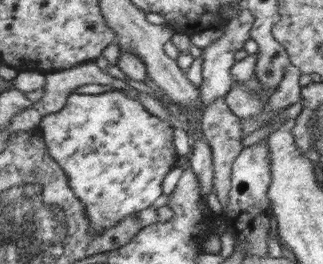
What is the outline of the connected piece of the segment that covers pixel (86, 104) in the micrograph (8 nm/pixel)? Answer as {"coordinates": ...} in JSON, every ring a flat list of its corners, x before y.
{"coordinates":[[119,85,111,87,109,91,103,94,94,95,88,94,85,91,72,93,68,99,67,107,56,114,44,116,39,128,44,132,44,140,46,140,49,155,52,155,55,161,65,169,66,176,69,177,70,187,73,188,74,193,85,205,87,218,93,223,93,229,95,229,95,231,105,232,106,229,116,227,118,223,124,221,124,219,128,218,130,215,148,209,158,197,162,197,162,195,164,195,164,191,162,191,162,181,164,181,164,177,170,173,170,170,176,167,176,162,180,157,180,155,176,153,176,149,174,149,174,143,172,143,174,137,172,121,164,122,156,113,148,112,142,102,132,97,126,97,125,92,121,90,121,86]]}

